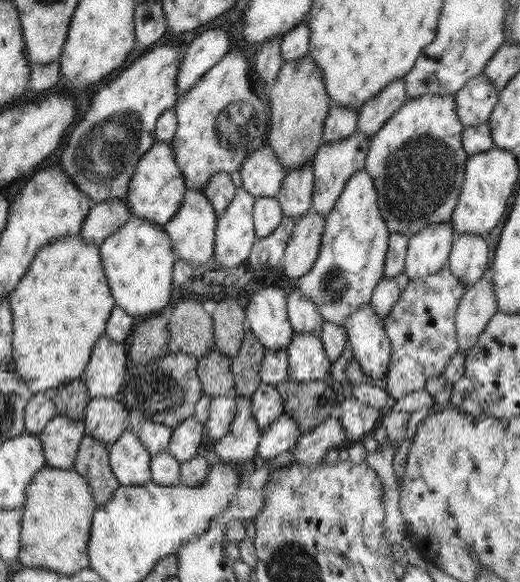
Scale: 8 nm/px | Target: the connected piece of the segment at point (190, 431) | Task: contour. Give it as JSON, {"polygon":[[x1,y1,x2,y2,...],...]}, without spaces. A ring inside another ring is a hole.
{"polygon":[[194,417,184,419,172,429,167,453,181,464,193,459,197,456,201,441,203,441,203,427,204,424]]}

